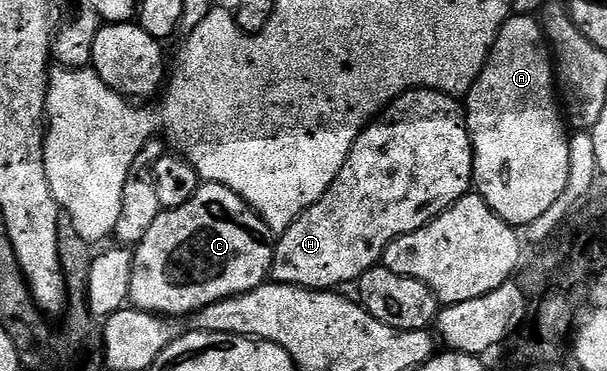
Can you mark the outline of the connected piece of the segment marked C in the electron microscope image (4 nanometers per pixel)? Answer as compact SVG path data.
M201 183L198 194L194 194L194 198L190 198L190 202L186 202L186 206L161 210L158 218L154 218L154 226L150 226L146 238L142 238L142 242L135 245L132 257L132 277L130 278L131 303L142 309L143 312L155 312L157 316L163 318L187 318L193 313L201 312L203 308L214 302L225 300L231 296L241 296L250 290L254 290L259 284L265 283L272 271L272 259L275 253L273 233L269 232L264 219L237 192L221 184Z

